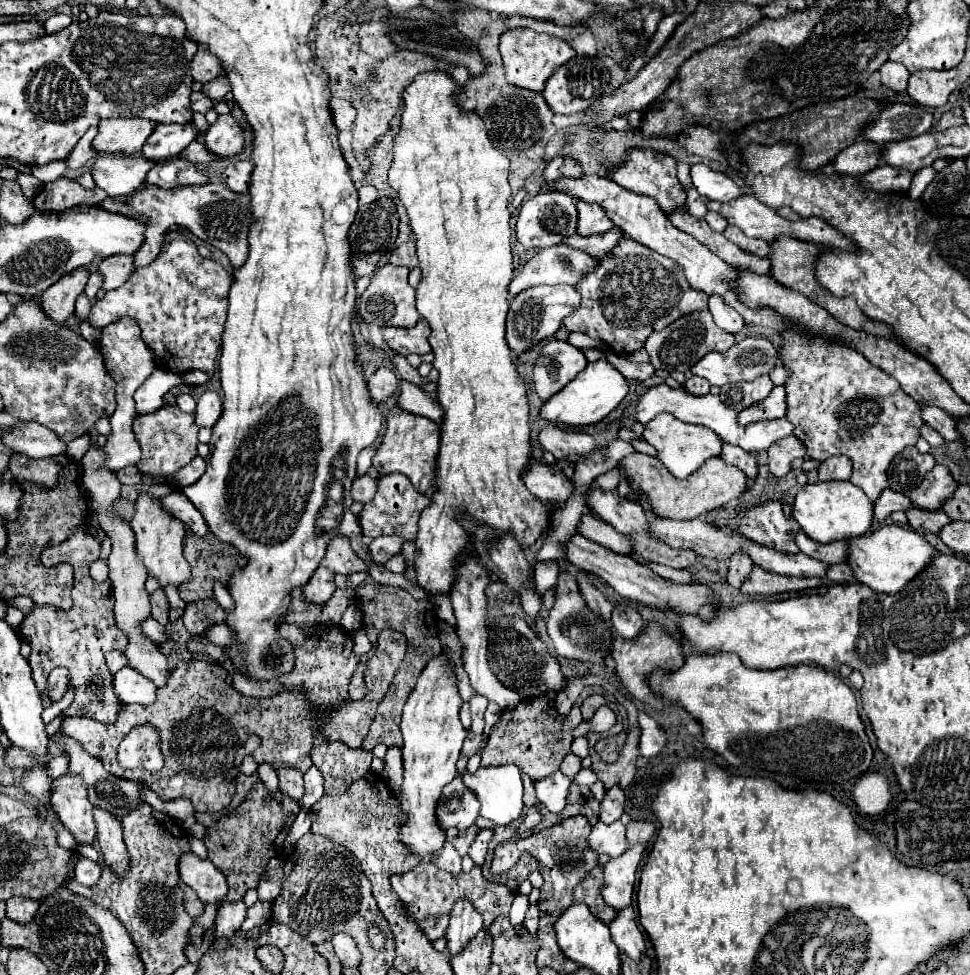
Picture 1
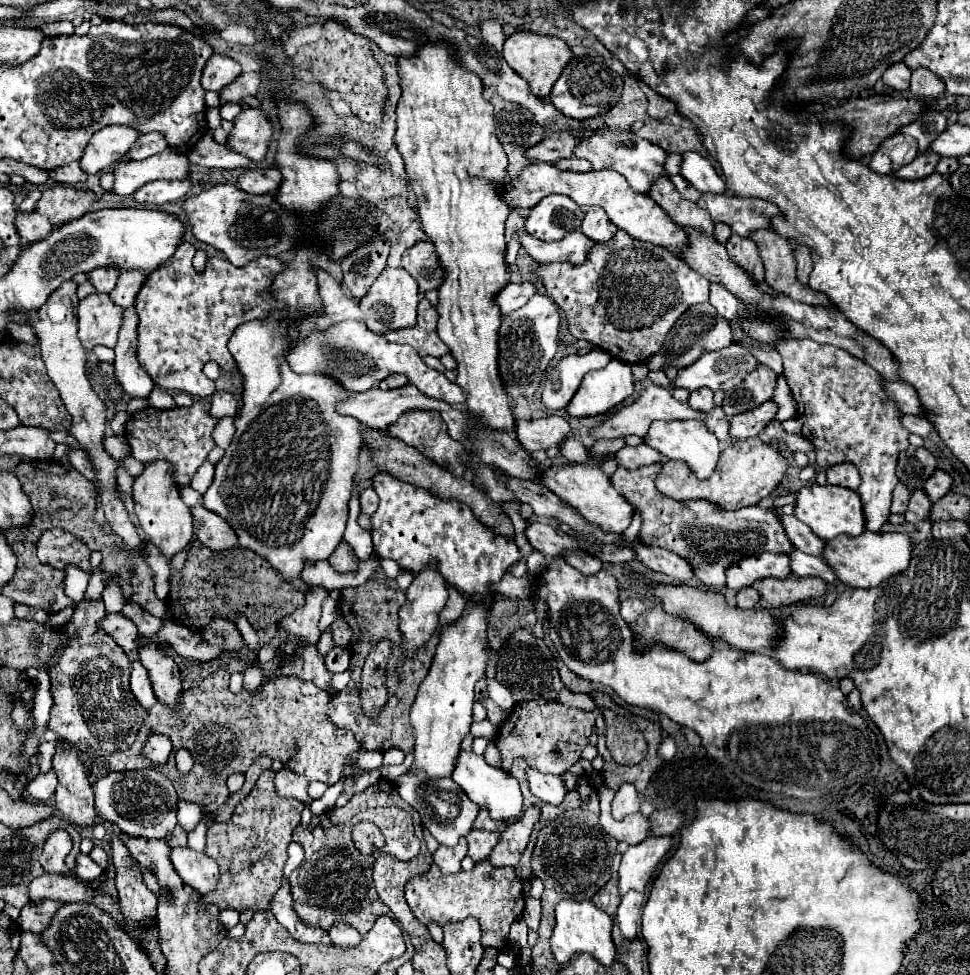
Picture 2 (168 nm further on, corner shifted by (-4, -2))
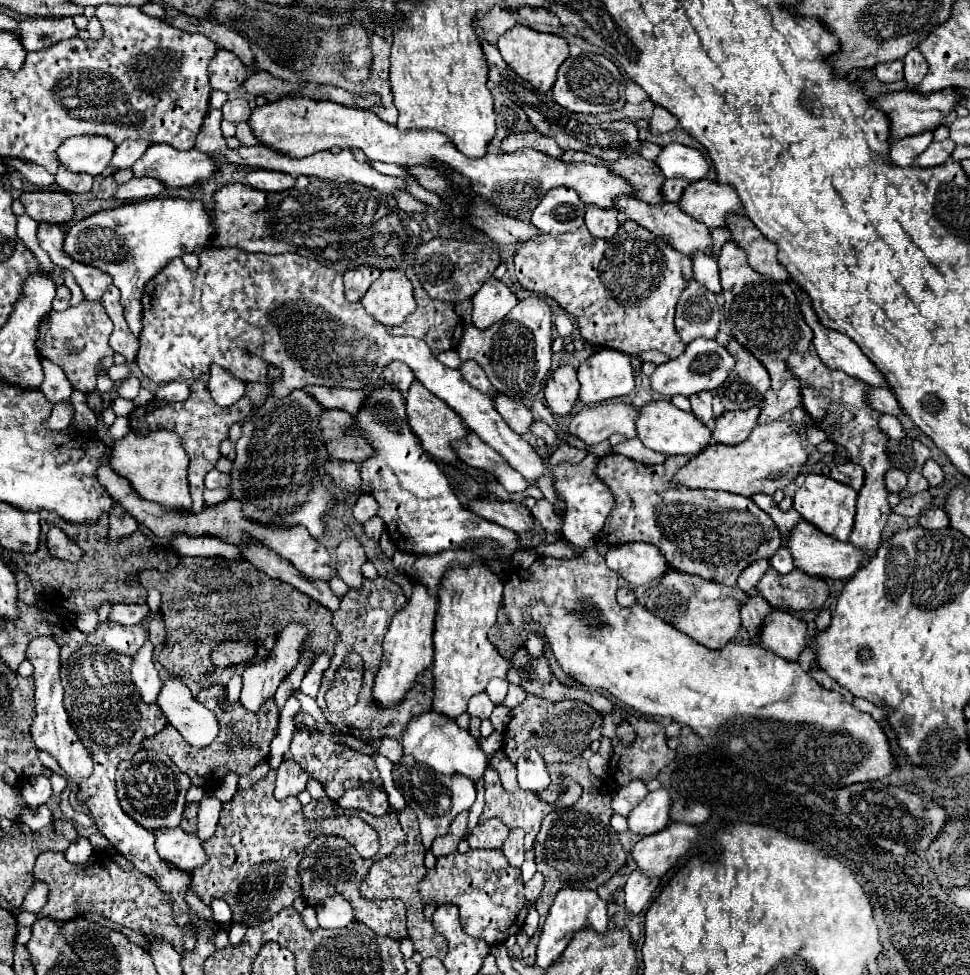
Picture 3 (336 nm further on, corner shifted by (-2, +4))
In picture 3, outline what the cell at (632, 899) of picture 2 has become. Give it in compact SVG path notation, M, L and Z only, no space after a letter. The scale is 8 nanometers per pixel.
M636 868L628 876L628 882L624 886L624 892L626 892L626 910L630 914L642 914L642 912L646 912L648 906L652 904L652 900L656 898L658 886L660 886L660 878L644 876Z

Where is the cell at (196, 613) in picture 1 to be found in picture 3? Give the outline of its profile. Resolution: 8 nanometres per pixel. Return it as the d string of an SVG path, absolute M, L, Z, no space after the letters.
M224 642L212 654L212 662L218 668L228 668L236 664L246 664L256 658L256 648L248 648L242 642Z

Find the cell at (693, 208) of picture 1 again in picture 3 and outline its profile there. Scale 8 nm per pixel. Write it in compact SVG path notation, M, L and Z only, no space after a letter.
M666 180L662 184L662 194L664 194L664 202L678 202L680 200L680 194L684 192L684 188L688 186L690 182L684 182L684 180Z

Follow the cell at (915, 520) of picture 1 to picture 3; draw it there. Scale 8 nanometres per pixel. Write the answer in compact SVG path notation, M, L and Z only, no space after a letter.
M910 472L908 474L908 484L906 484L906 488L902 490L902 498L904 496L912 496L912 494L918 494L918 492L924 492L924 490L928 490L928 480L920 474L920 472Z

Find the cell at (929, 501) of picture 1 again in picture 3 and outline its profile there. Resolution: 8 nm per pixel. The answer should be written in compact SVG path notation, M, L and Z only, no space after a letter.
M930 458L926 464L924 464L924 470L922 470L924 478L930 482L930 486L940 486L942 480L944 480L944 474L942 474L942 468Z

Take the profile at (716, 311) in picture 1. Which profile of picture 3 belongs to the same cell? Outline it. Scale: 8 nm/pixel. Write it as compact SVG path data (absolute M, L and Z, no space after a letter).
M690 254L692 258L692 270L694 270L694 280L718 294L722 290L720 286L720 270L718 262L710 254Z

